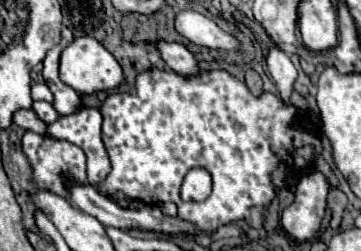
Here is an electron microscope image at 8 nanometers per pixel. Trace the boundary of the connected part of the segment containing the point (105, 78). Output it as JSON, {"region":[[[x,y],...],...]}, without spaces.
{"region":[[[90,36],[76,38],[74,42],[70,42],[62,50],[60,78],[70,88],[74,88],[76,92],[82,92],[82,94],[96,94],[96,92],[102,92],[102,90],[116,90],[118,86],[124,84],[124,72],[122,72],[120,64],[116,62],[116,58],[98,40],[94,40]]]}

